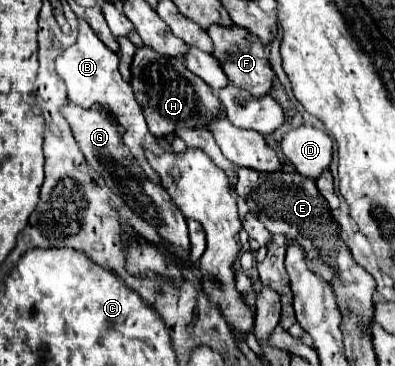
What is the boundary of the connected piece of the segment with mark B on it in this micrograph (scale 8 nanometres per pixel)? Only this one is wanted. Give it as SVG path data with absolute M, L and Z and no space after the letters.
M79 19L79 35L77 35L77 41L73 45L69 45L55 61L55 71L57 75L65 81L67 85L67 97L81 105L81 107L91 107L93 103L99 103L103 105L103 109L107 109L109 113L113 113L113 117L117 119L119 125L125 127L125 133L123 133L123 141L125 145L129 147L129 151L133 153L133 157L137 159L137 163L143 167L143 171L147 171L147 175L159 183L159 177L155 177L155 171L147 165L147 159L143 155L143 149L151 149L153 153L163 153L163 149L159 147L157 139L149 133L147 129L147 123L145 123L145 117L143 117L143 111L139 107L139 103L135 101L135 95L133 95L133 89L131 85L121 77L119 69L117 69L117 63L119 63L119 57L117 53L113 53L95 33L93 29L87 25L85 19Z

